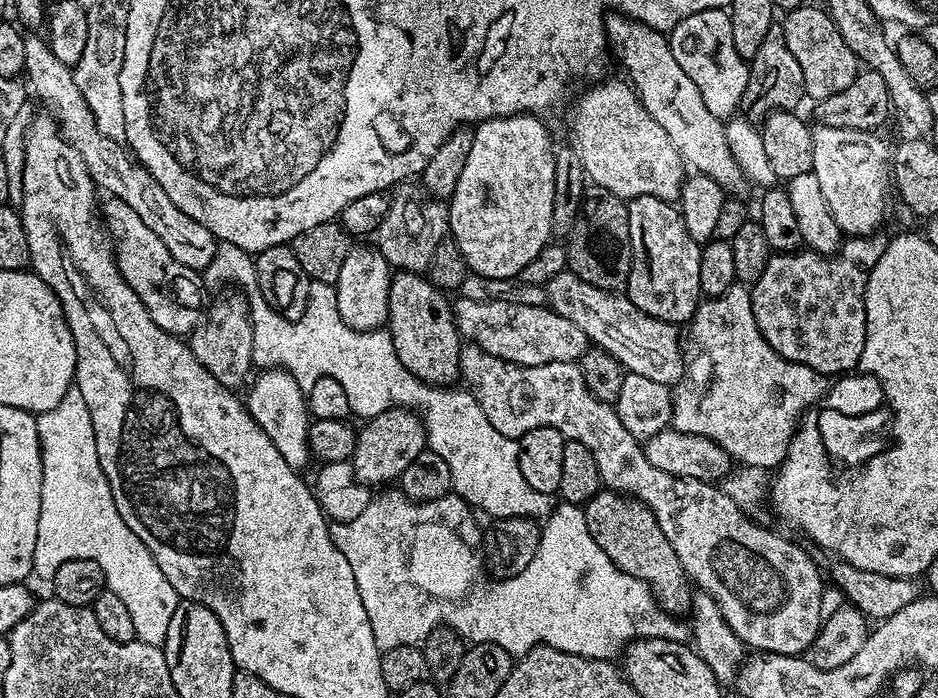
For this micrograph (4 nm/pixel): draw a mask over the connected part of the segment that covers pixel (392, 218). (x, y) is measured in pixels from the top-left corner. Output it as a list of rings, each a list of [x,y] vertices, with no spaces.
[[[401,183],[399,187],[391,193],[386,218],[382,222],[382,226],[379,230],[374,233],[374,244],[379,248],[381,254],[385,256],[386,262],[390,264],[393,269],[402,272],[419,272],[424,274],[427,273],[428,268],[432,265],[434,250],[438,250],[438,246],[449,235],[448,206],[447,203],[435,198],[429,198],[417,185],[416,189],[412,184],[415,183]]]

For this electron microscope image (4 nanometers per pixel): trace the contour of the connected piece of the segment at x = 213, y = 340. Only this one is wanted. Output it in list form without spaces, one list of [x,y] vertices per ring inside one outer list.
[[[247,299],[211,301],[206,315],[202,320],[202,327],[191,333],[190,347],[194,358],[222,382],[222,386],[233,390],[245,387],[249,379],[248,371],[253,371],[252,362],[252,316],[248,313]]]

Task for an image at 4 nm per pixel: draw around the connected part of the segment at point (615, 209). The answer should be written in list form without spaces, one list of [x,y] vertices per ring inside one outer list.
[[[595,186],[584,189],[584,201],[572,232],[566,238],[568,249],[567,271],[572,272],[582,282],[590,282],[590,286],[598,286],[598,290],[606,290],[617,294],[628,287],[630,270],[632,269],[632,247],[630,246],[630,214],[627,203],[610,190],[602,190]]]

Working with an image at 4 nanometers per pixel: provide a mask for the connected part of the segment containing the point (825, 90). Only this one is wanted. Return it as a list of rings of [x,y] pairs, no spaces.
[[[808,2],[801,3],[799,8],[793,8],[782,21],[784,41],[790,46],[790,54],[798,61],[802,69],[805,97],[812,102],[830,98],[830,94],[839,94],[854,82],[858,71],[858,61],[854,50],[846,46],[842,34],[838,34],[838,26],[828,17],[823,7],[815,8]]]

